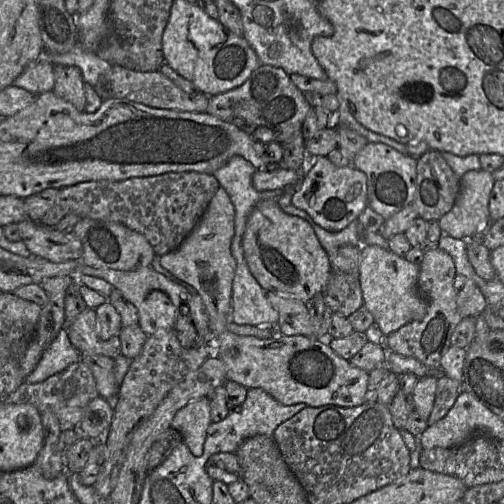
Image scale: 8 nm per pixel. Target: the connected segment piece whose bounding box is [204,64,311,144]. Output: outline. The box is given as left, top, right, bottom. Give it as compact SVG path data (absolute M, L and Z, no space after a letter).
M261 64L240 86L210 96L204 112L231 123L253 135L255 129L266 127L273 133L273 140L282 144L295 132L302 129L311 105L282 68Z

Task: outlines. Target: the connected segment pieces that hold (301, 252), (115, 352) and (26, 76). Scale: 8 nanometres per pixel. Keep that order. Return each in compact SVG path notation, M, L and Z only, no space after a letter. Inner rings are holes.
M275 199L262 200L251 210L242 247L251 274L264 290L303 302L324 292L332 273L329 255L311 224L284 212Z
M86 308L67 326L71 344L80 354L103 355L116 358L121 354L120 336L102 340L98 334L98 320L95 310Z
M40 58L29 65L14 81L13 85L23 88L37 96L53 91L55 86L54 64Z

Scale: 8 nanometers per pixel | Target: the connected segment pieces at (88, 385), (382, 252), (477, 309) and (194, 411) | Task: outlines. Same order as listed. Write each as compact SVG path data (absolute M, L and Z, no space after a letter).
M81 360L71 364L64 371L54 374L42 382L23 383L2 403L29 403L39 412L50 411L57 418L61 431L78 427L83 418L84 410L91 400L99 397L94 376L90 368Z
M363 243L360 249L359 280L363 305L371 312L381 331L389 335L401 326L424 318L428 303L418 287L419 264L374 244Z
M456 274L454 288L457 308L462 318L478 317L486 310L487 302L480 289L470 278Z
M204 397L193 400L178 410L170 427L181 434L194 456L201 456L210 423L210 401Z

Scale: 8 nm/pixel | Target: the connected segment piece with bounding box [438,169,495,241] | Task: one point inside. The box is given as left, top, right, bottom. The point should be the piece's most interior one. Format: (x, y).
(470, 213)

